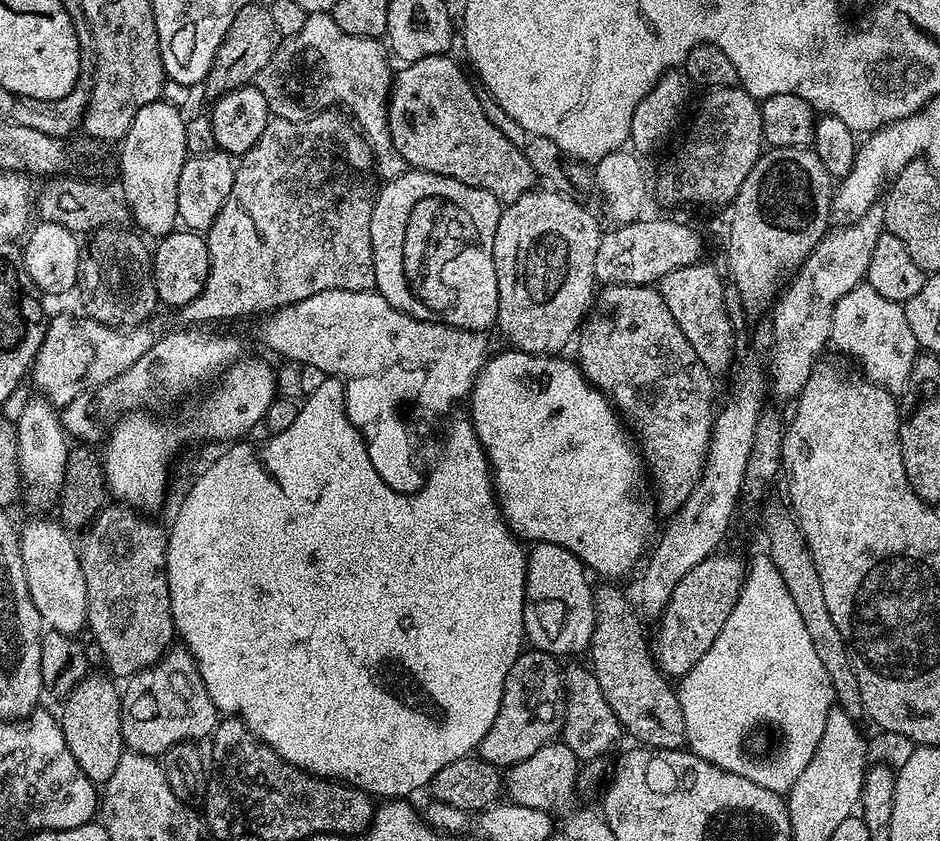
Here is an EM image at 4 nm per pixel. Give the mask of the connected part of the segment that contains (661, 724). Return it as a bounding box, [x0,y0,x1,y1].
[590,582,685,748]

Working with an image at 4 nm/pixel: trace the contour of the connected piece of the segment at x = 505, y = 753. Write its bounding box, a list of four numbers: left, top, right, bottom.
[477,649,563,768]

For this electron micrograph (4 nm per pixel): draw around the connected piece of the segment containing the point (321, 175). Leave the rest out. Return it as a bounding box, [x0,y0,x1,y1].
[174,110,375,325]

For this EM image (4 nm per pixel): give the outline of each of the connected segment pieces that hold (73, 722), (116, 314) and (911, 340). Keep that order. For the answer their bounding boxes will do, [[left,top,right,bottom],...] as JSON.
[[58,675,126,786],[78,226,158,330],[830,282,918,394]]

